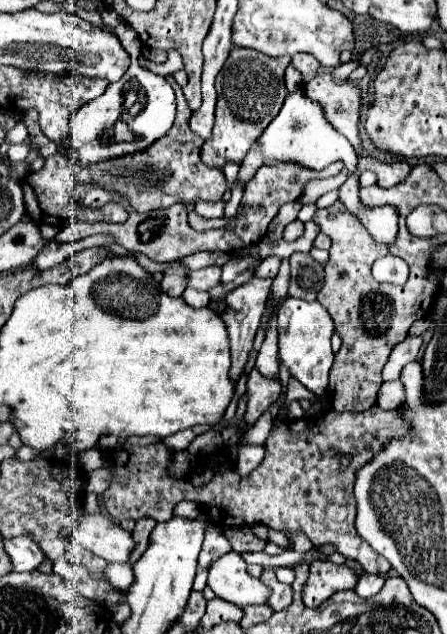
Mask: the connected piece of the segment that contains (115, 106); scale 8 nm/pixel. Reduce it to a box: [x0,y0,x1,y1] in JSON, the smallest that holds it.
[61,22,175,165]

